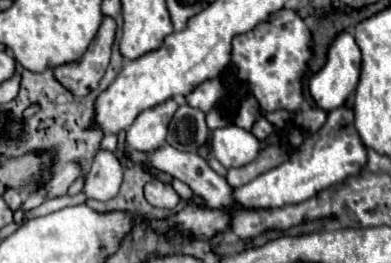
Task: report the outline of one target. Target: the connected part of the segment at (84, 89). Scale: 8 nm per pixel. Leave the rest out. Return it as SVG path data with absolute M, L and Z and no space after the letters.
M104 18L96 38L88 46L86 54L76 64L62 64L54 68L54 78L70 90L74 96L86 96L90 90L94 90L100 82L100 78L106 72L106 66L110 62L110 48L116 34L116 22L114 18Z

